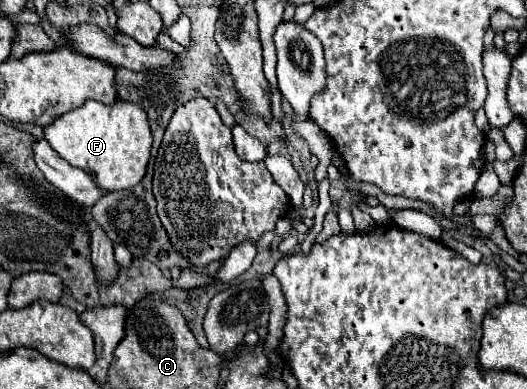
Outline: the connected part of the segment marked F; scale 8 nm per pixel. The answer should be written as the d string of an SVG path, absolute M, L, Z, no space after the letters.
M89 99L81 107L59 117L53 125L47 125L45 139L65 161L87 169L87 173L91 173L105 191L135 187L145 175L153 143L145 109L127 99L115 99L113 105Z

